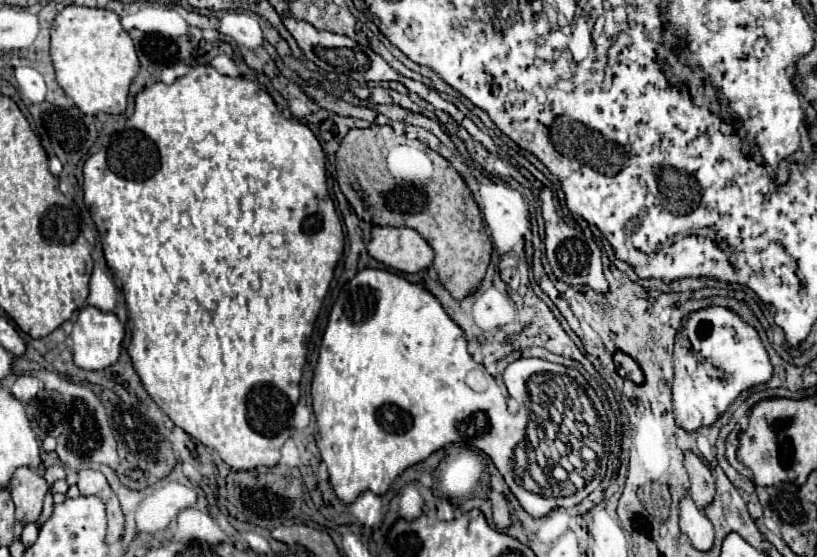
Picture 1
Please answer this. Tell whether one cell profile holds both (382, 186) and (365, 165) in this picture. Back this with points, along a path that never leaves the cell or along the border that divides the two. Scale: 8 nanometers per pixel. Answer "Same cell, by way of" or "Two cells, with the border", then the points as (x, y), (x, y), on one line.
Same cell, by way of (370, 179)

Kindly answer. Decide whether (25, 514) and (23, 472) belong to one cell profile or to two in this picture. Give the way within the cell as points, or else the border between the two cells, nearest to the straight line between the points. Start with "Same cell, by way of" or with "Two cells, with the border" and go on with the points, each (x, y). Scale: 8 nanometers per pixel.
Same cell, by way of (31, 493)

